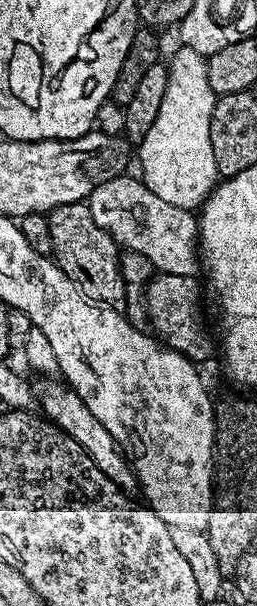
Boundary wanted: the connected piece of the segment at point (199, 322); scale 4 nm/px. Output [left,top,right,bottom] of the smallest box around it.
[145,273,211,364]

